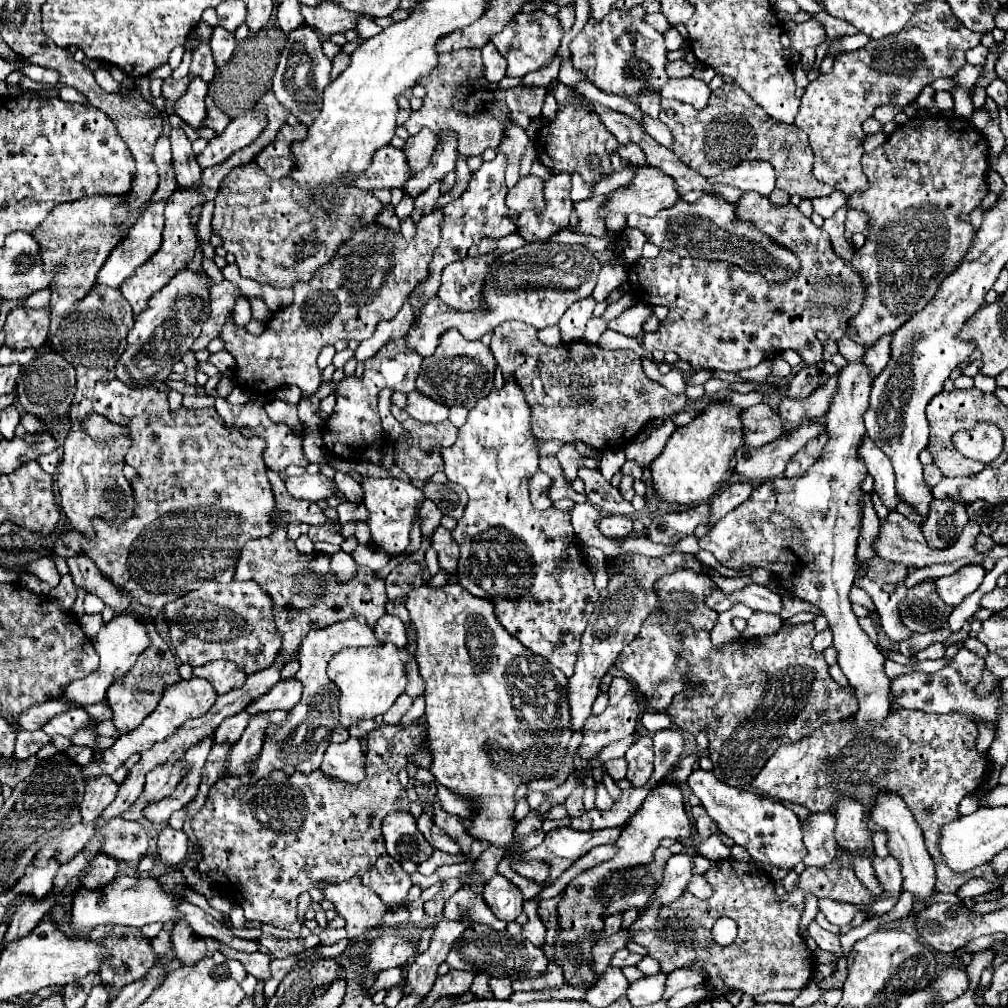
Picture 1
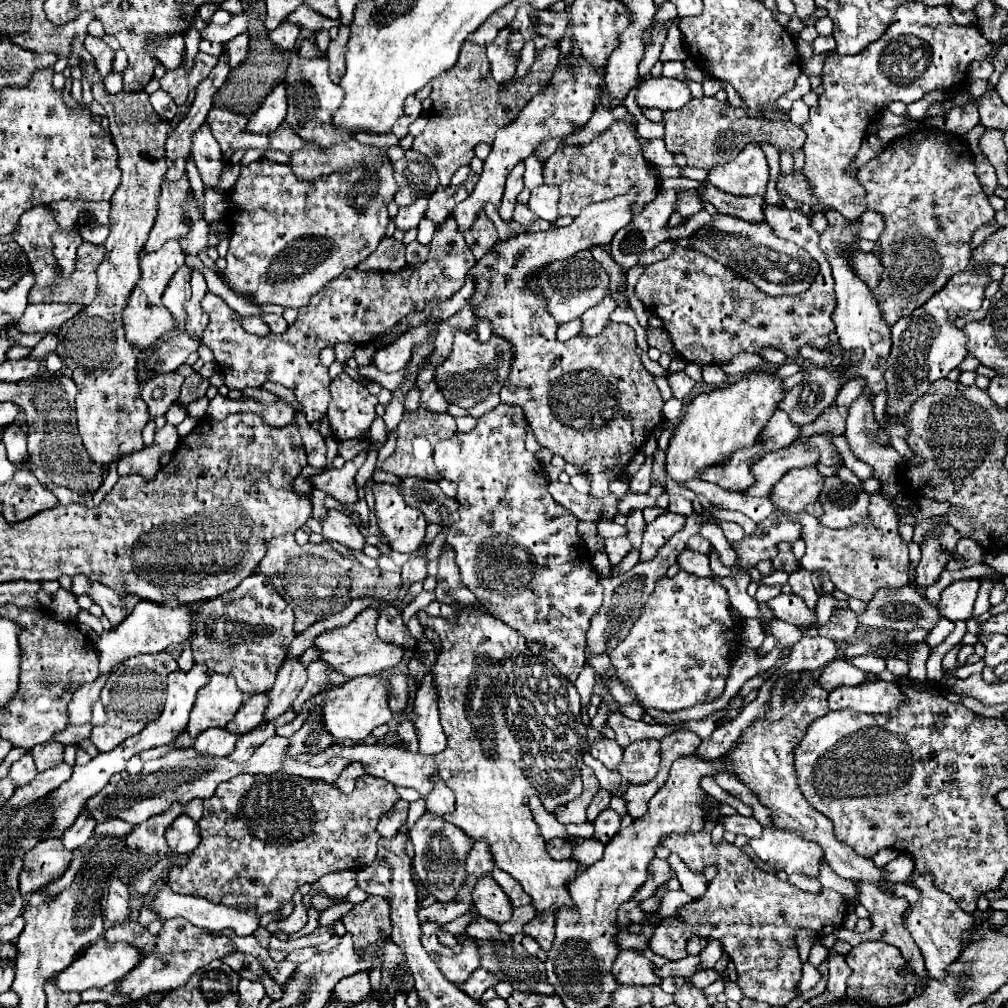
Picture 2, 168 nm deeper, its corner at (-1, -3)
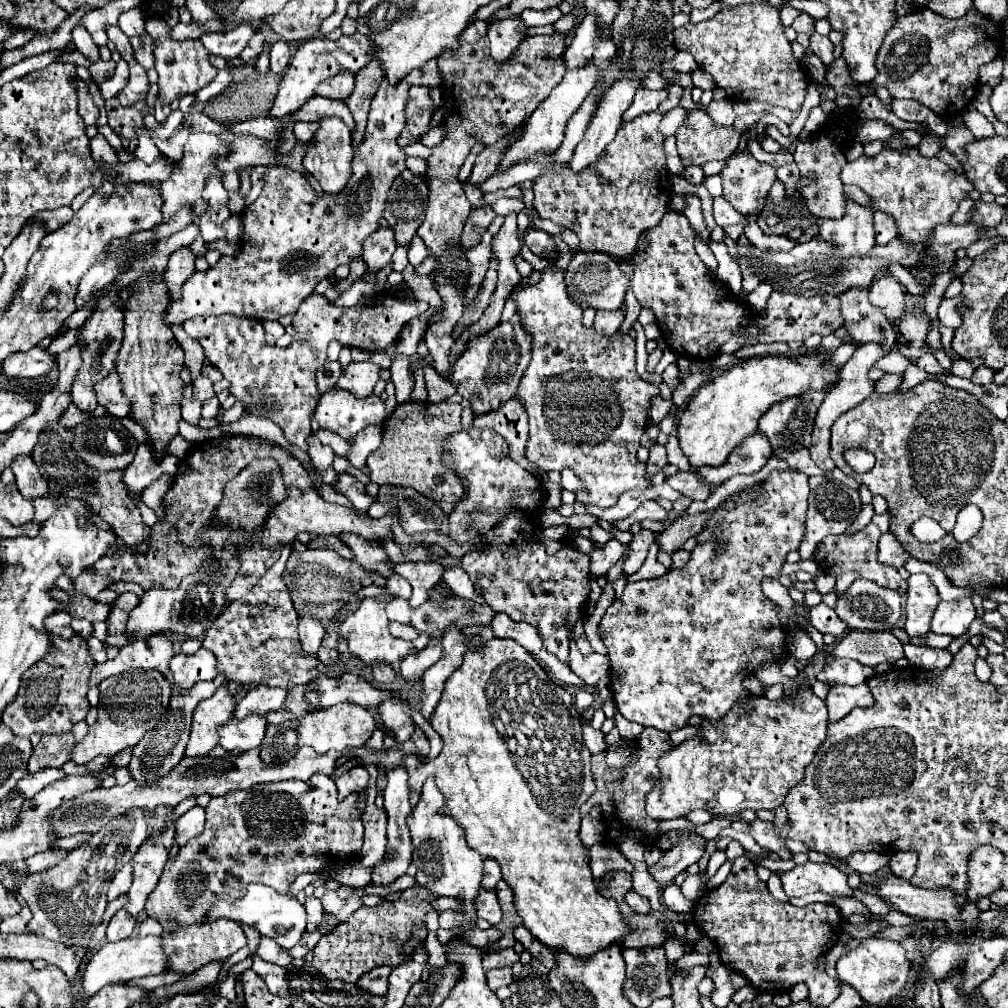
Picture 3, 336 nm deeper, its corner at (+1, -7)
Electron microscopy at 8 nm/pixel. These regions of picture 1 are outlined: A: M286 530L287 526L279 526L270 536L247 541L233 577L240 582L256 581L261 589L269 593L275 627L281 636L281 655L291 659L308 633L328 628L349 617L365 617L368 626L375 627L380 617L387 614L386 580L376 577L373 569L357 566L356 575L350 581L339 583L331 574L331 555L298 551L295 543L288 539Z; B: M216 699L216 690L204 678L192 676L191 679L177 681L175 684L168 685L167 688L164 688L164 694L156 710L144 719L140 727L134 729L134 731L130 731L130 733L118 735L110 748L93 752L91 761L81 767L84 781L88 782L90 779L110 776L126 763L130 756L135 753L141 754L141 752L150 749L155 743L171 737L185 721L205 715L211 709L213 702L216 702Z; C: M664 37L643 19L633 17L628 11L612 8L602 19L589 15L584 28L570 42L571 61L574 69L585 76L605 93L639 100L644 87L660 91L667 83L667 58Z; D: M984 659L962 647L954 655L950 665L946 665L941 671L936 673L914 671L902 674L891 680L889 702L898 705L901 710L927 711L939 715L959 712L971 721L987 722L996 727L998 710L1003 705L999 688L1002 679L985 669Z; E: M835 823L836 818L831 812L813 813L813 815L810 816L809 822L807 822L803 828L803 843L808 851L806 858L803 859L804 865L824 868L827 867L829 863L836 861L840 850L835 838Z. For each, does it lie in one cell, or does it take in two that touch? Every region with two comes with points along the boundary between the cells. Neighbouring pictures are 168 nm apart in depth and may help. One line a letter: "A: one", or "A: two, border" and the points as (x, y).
A: one
B: one
C: one
D: two, border (984, 668), (975, 686), (975, 694), (983, 697), (991, 693), (998, 686)
E: one

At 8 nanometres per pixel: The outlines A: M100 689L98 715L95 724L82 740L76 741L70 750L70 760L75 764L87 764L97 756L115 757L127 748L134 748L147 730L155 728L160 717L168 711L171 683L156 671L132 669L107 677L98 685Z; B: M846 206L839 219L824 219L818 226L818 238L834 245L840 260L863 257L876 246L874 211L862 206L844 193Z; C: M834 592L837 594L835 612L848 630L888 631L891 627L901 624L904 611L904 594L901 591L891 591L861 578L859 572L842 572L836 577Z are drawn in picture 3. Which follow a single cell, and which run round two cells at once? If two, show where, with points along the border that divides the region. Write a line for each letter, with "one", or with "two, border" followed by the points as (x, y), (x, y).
A: one
B: one
C: two, border (860, 577), (856, 578), (838, 597)

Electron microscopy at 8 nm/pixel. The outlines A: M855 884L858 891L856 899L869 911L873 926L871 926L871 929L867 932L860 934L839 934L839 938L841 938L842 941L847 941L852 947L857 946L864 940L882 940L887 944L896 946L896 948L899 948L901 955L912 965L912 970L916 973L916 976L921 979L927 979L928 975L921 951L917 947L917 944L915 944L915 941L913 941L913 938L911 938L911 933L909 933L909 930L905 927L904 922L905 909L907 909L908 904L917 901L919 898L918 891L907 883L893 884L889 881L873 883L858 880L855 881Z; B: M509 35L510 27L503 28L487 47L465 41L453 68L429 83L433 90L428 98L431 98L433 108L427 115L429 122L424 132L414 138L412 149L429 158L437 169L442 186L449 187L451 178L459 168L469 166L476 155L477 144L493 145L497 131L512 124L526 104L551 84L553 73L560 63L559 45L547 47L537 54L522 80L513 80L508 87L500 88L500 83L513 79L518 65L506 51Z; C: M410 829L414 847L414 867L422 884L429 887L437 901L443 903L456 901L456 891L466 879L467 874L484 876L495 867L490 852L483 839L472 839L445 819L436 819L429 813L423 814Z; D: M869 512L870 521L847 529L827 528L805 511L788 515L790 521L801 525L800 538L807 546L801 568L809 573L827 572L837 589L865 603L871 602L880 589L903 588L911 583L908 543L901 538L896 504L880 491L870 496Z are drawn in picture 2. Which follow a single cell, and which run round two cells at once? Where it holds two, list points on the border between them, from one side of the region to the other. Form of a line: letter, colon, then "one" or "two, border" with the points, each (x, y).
A: two, border (884, 882), (894, 893), (902, 896), (909, 903)
B: two, border (486, 47), (485, 55), (490, 74), (499, 83)
C: two, border (472, 839), (464, 862), (465, 870), (468, 873)
D: one

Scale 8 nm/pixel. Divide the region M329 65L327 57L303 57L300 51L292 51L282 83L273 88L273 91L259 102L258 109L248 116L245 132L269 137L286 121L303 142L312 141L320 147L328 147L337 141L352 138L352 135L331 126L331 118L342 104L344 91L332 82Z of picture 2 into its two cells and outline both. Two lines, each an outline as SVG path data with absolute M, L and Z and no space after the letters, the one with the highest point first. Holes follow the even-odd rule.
M294 50L282 80L288 104L286 123L302 138L303 142L312 141L320 147L328 147L336 144L337 141L352 138L352 135L335 130L331 126L331 118L342 104L344 91L338 84L332 82L329 65L327 57L303 57L300 51Z
M280 83L259 102L258 109L248 116L245 132L269 137L285 121L287 107L285 85Z

